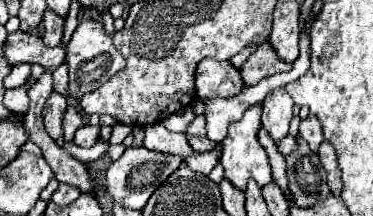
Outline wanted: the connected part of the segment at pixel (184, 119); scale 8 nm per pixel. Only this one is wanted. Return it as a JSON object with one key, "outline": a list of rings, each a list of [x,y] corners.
{"outline":[[[190,104],[190,106],[186,106],[186,108],[184,108],[182,115],[174,114],[164,119],[162,123],[170,131],[186,133],[188,125],[192,120],[194,120],[194,116],[196,116],[196,114],[194,114],[194,106]]]}

